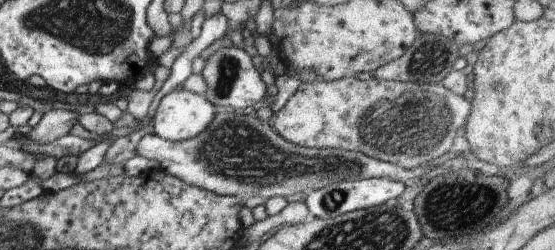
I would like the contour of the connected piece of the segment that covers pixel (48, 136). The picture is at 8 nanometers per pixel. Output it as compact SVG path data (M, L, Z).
M62 108L46 112L25 137L33 140L34 143L52 142L69 133L69 129L77 123L77 115Z

